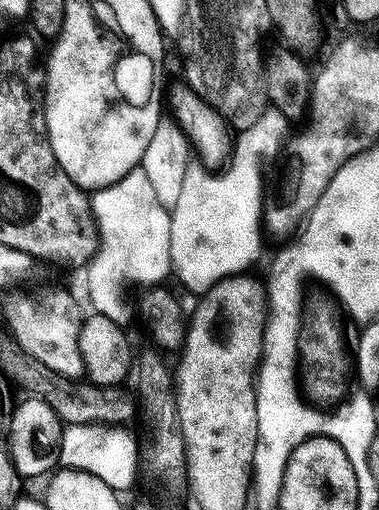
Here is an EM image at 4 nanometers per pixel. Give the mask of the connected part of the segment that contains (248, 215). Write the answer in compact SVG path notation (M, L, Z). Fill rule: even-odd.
M267 106L250 128L239 132L237 143L235 140L232 156L232 166L222 171L212 170L198 159L191 160L187 173L183 175L181 194L176 204L176 214L171 221L171 263L175 277L195 295L203 295L216 284L230 278L239 276L240 273L252 266L258 259L262 249L262 163L268 155L276 154L280 149L282 139L287 140L290 132L290 121L278 111Z

